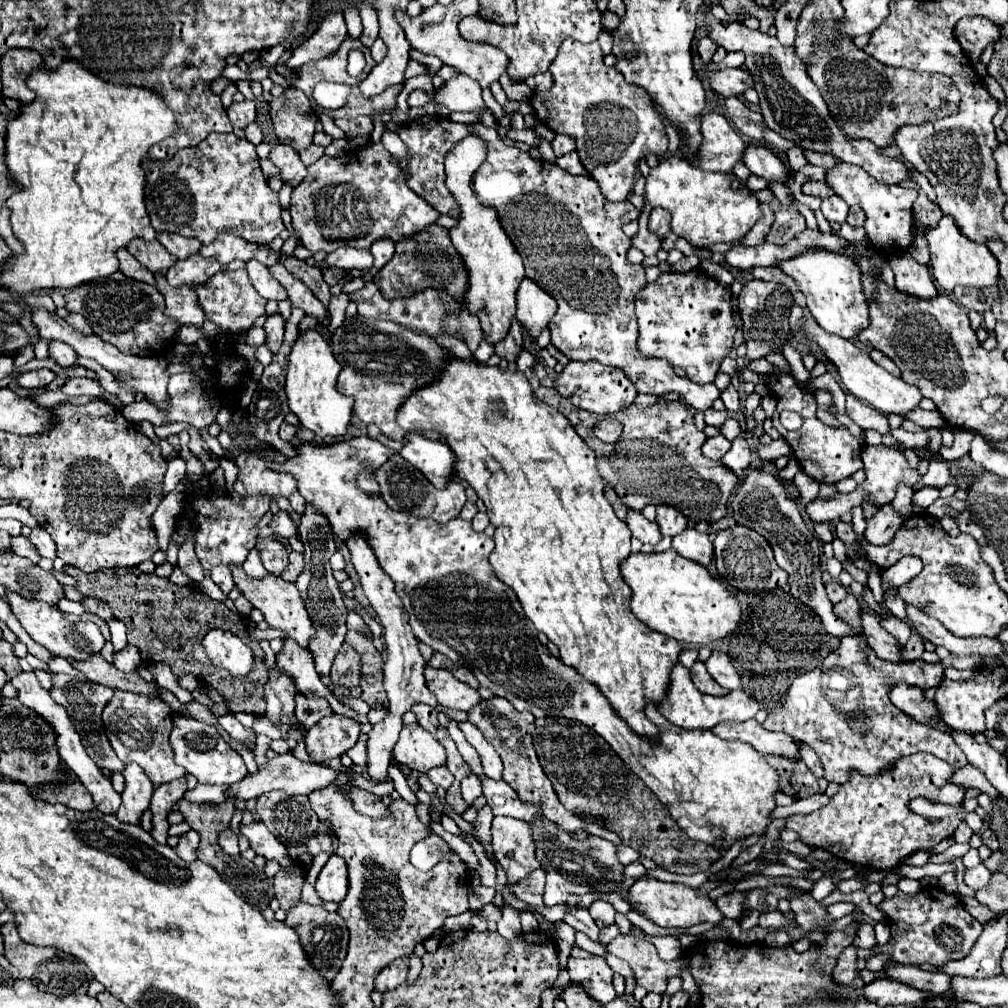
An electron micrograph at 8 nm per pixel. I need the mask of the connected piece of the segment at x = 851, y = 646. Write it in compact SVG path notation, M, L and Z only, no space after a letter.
M862 634L844 636L840 646L824 658L822 666L798 674L792 680L782 706L778 706L774 712L768 712L768 718L762 726L766 730L786 732L812 746L822 760L824 778L828 782L844 784L850 778L850 772L858 772L862 776L886 772L896 760L914 752L930 752L958 770L968 762L954 738L946 732L938 732L930 726L914 722L910 714L902 714L902 710L890 702L888 692L894 686L894 680L906 680L910 686L926 690L936 688L942 682L946 667L967 670L996 663L1002 664L1001 659L986 657L984 660L977 655L957 657L951 654L939 658L936 664L928 664L924 660L886 662L874 654Z

